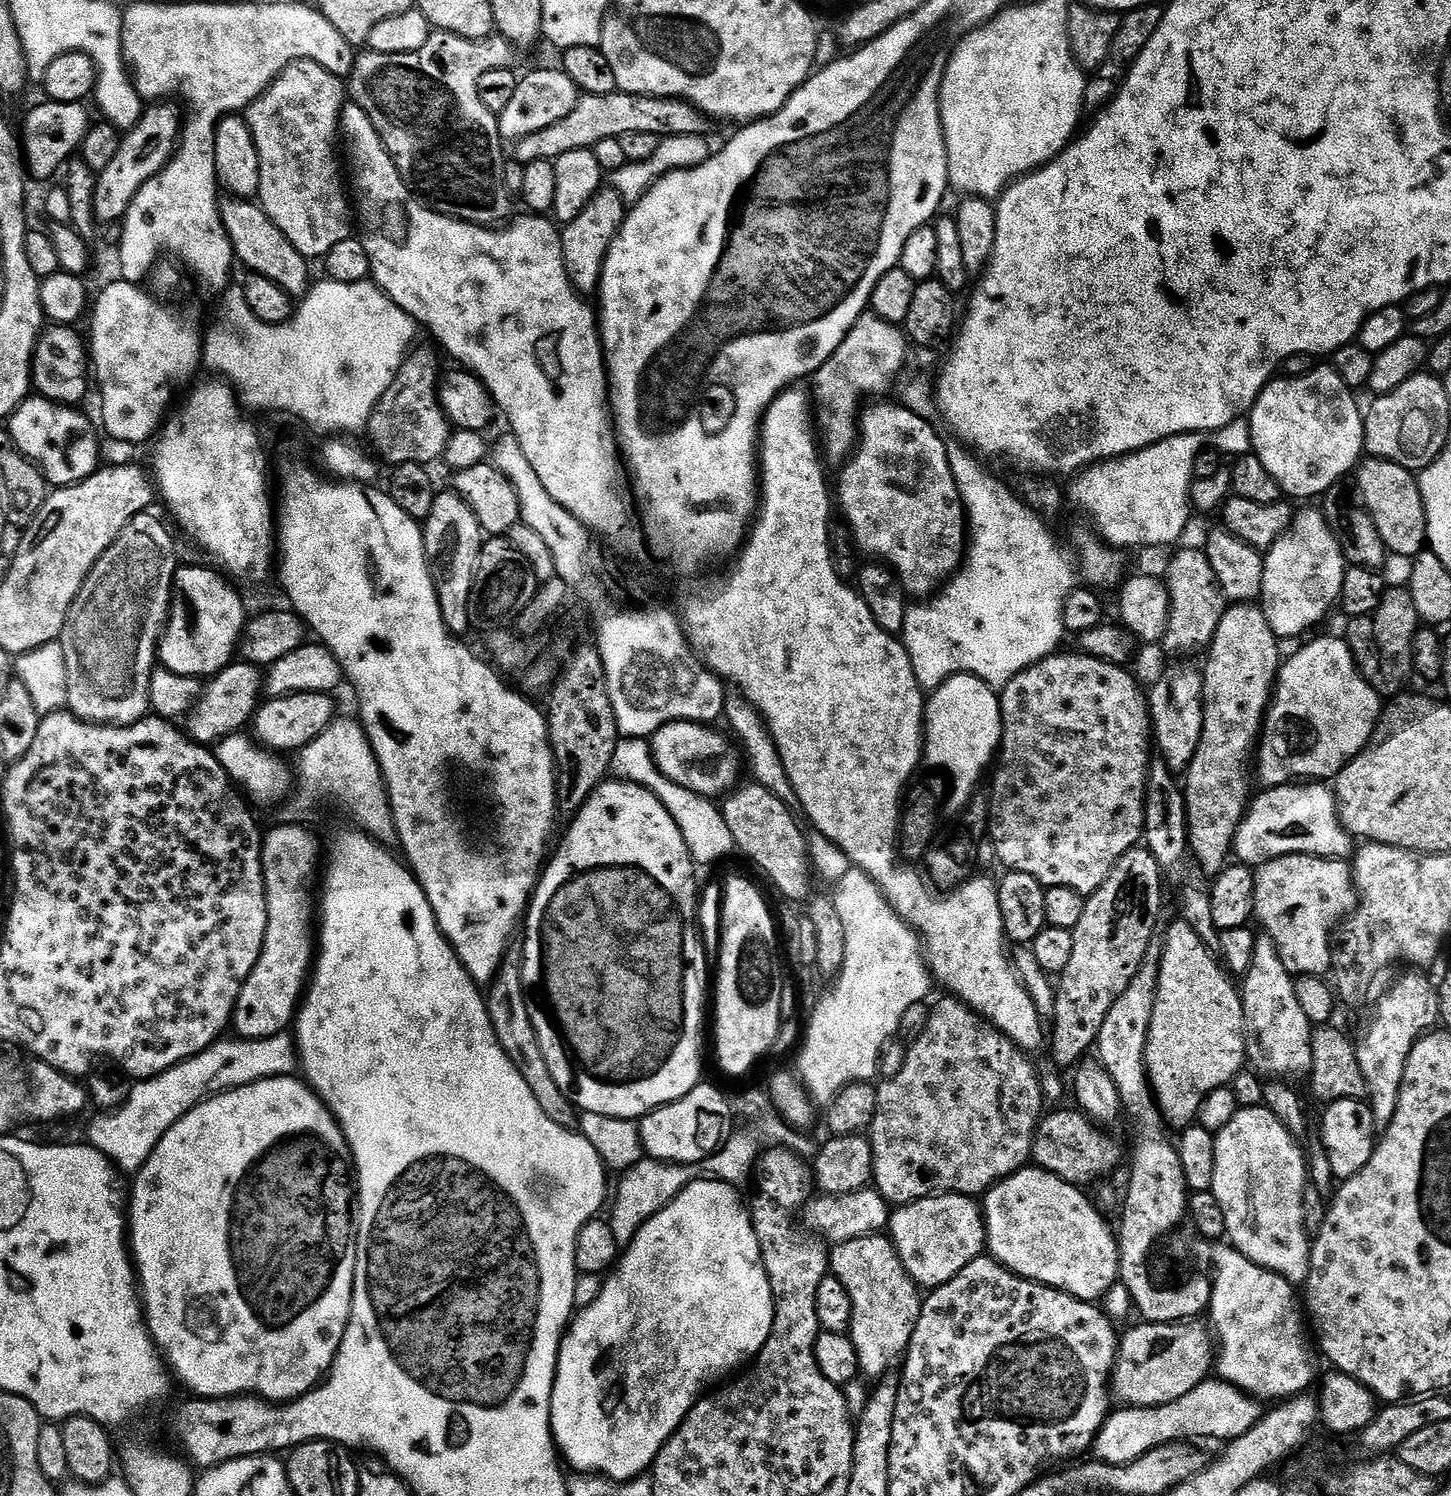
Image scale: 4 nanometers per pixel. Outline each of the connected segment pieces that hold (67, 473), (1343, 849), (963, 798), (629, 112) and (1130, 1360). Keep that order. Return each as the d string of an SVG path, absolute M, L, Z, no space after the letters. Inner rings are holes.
M39 394L29 395L20 407L12 413L6 427L12 435L14 447L40 467L49 485L67 488L69 484L80 484L97 472L100 460L100 444L96 441L96 432L92 424L76 412L75 407L55 404Z
M1293 782L1261 793L1249 803L1244 821L1236 828L1234 856L1239 863L1259 866L1280 856L1348 860L1353 855L1354 838L1342 826L1335 791L1327 783Z
M961 672L959 676L951 676L949 680L944 681L939 688L935 689L927 697L926 711L924 713L924 750L922 753L922 760L925 765L929 764L929 769L939 770L950 781L950 804L956 807L956 810L963 809L964 805L977 795L978 789L976 788L980 784L980 779L984 776L984 771L988 768L988 763L997 759L998 753L1002 747L1002 741L1004 739L1004 723L1002 722L1002 714L1000 713L1000 698L997 689L992 685L987 684L985 680L978 679L977 676L971 676L968 672Z
M619 90L606 94L605 96L581 95L580 101L562 118L560 122L554 122L554 126L546 126L546 130L538 130L529 136L523 136L515 145L515 159L521 164L538 162L539 160L555 161L562 154L570 154L570 150L582 150L583 148L595 149L598 142L603 140L619 140L620 136L626 134L648 134L657 138L669 136L699 136L704 132L705 117L697 112L690 104L682 100L661 100L657 96L632 96L628 92Z
M1196 1318L1169 1324L1138 1324L1119 1337L1116 1364L1112 1368L1110 1392L1121 1400L1121 1405L1162 1407L1209 1379L1214 1366L1214 1340L1209 1329L1205 1325L1204 1329Z

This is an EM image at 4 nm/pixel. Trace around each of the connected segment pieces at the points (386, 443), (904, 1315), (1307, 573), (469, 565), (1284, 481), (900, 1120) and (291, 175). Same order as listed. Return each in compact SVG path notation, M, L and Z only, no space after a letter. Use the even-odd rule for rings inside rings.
M418 348L407 357L408 361L405 359L401 363L391 386L386 394L382 394L382 398L372 409L372 417L368 419L366 436L372 439L372 444L376 447L375 455L381 461L389 460L389 465L392 466L432 466L435 460L439 461L443 457L448 439L454 431L440 405L438 385L442 380L442 371L436 365L436 356L428 348Z
M876 1234L871 1237L872 1244L867 1244L867 1239L857 1239L851 1243L837 1243L830 1252L830 1272L842 1282L846 1294L850 1298L852 1317L847 1335L850 1337L859 1371L868 1376L883 1377L891 1373L892 1363L899 1361L908 1351L908 1344L912 1341L912 1335L916 1329L916 1323L920 1317L920 1305L922 1303L922 1292L910 1274L902 1266L898 1258L896 1248L891 1244L889 1237L884 1234Z
M1304 508L1295 513L1292 525L1281 536L1274 547L1267 549L1264 556L1264 577L1262 578L1262 609L1266 620L1275 635L1284 640L1304 633L1310 626L1314 626L1327 614L1331 608L1337 607L1346 561L1344 550L1340 546L1336 533L1330 523L1329 517L1323 516L1316 508Z
M454 490L447 491L437 491L434 510L430 510L428 519L423 521L424 554L428 558L428 568L432 571L432 580L436 584L438 602L446 626L453 634L464 634L460 632L469 631L470 628L470 594L486 534L480 529L474 510L470 510L470 506L466 506L466 502Z
M1330 364L1317 365L1305 376L1273 379L1260 392L1248 414L1252 452L1274 476L1287 497L1321 497L1359 465L1366 448L1367 436L1364 433L1365 417L1354 396L1355 393L1346 386Z
M944 998L931 1005L931 1016L922 1034L911 1041L908 1053L904 1056L904 1065L885 1082L876 1088L876 1113L872 1119L870 1139L872 1141L872 1179L871 1183L880 1192L882 1198L892 1206L913 1204L926 1196L957 1192L959 1196L983 1197L984 1193L1000 1180L1019 1172L1029 1163L1032 1155L1032 1139L1036 1137L1042 1113L1045 1111L1046 1097L1041 1077L1036 1076L1036 1068L1031 1064L1023 1048L1019 1048L1008 1036L1004 1036L988 1023L984 1017L955 998Z
M296 60L246 110L260 163L258 203L305 258L324 257L346 236L346 184L340 181L336 161L340 114L345 107L346 84L341 77L313 60Z

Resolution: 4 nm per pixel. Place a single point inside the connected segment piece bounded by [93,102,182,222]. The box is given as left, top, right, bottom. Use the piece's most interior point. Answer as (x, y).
(143, 152)

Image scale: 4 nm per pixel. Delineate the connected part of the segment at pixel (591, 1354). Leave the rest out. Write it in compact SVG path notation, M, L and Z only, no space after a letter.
M715 1178L692 1180L667 1204L661 1212L655 1212L636 1232L636 1237L626 1245L618 1263L600 1285L600 1296L575 1313L564 1339L560 1341L560 1361L556 1363L556 1381L552 1387L552 1438L563 1459L576 1467L580 1474L599 1474L610 1480L635 1480L643 1476L656 1462L662 1446L678 1430L691 1408L701 1399L704 1387L723 1372L735 1373L740 1363L751 1361L770 1338L774 1322L772 1291L764 1264L760 1261L758 1238L752 1229L749 1209L740 1201L735 1187Z

